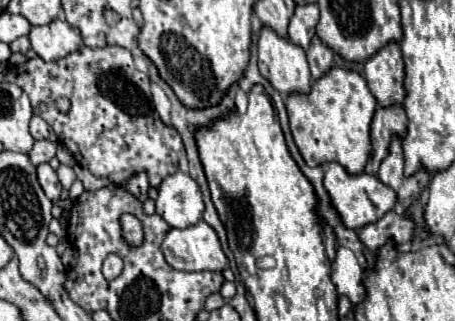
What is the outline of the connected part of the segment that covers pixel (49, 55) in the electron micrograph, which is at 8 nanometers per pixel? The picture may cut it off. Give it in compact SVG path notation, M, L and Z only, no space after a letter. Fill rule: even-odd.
M55 19L43 27L31 27L31 49L45 61L57 61L81 45L81 33L67 21Z

